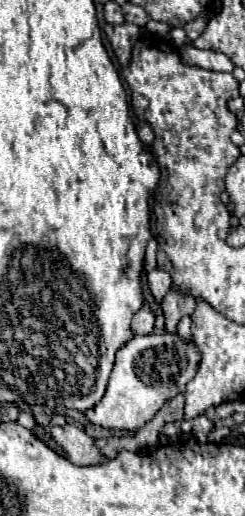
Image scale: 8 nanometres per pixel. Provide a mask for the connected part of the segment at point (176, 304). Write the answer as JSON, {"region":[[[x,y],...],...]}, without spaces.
{"region":[[[169,290],[161,302],[161,308],[163,308],[163,316],[165,316],[165,332],[177,334],[179,320],[185,316],[191,316],[195,312],[195,298],[181,296],[179,292]]]}

